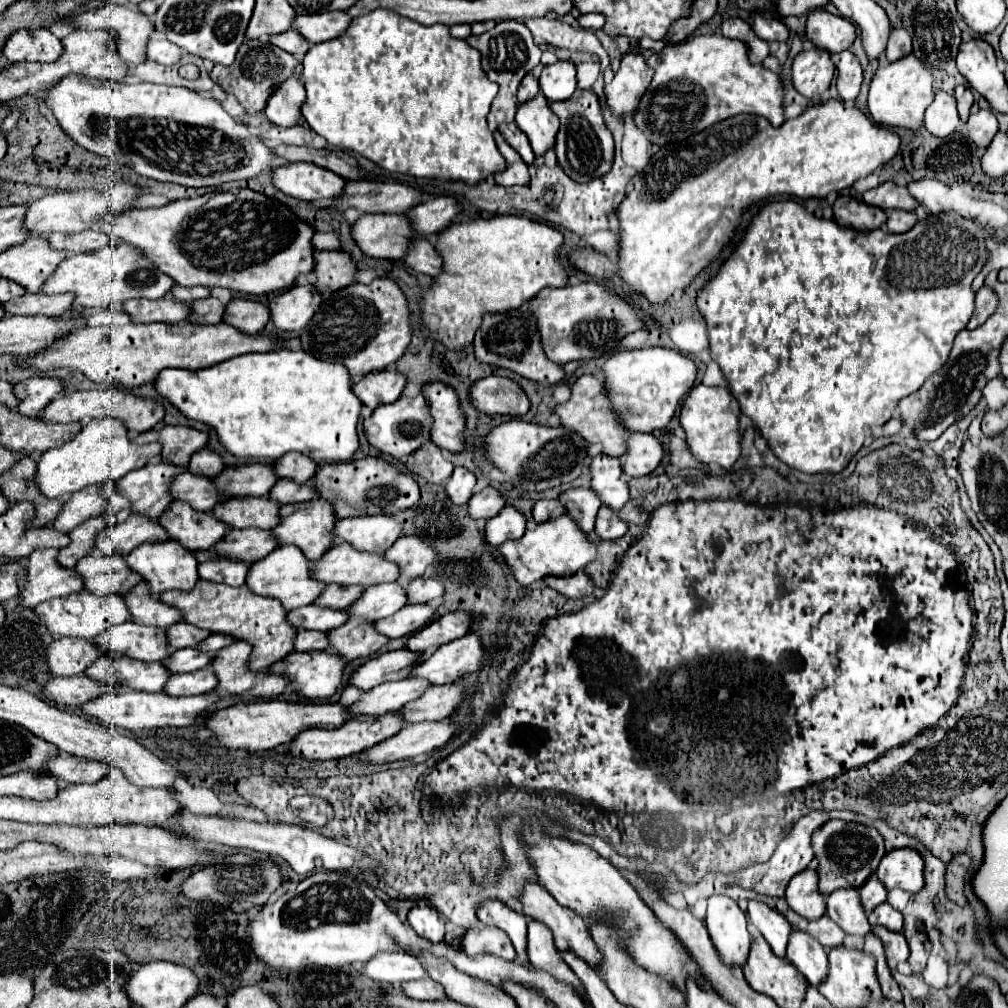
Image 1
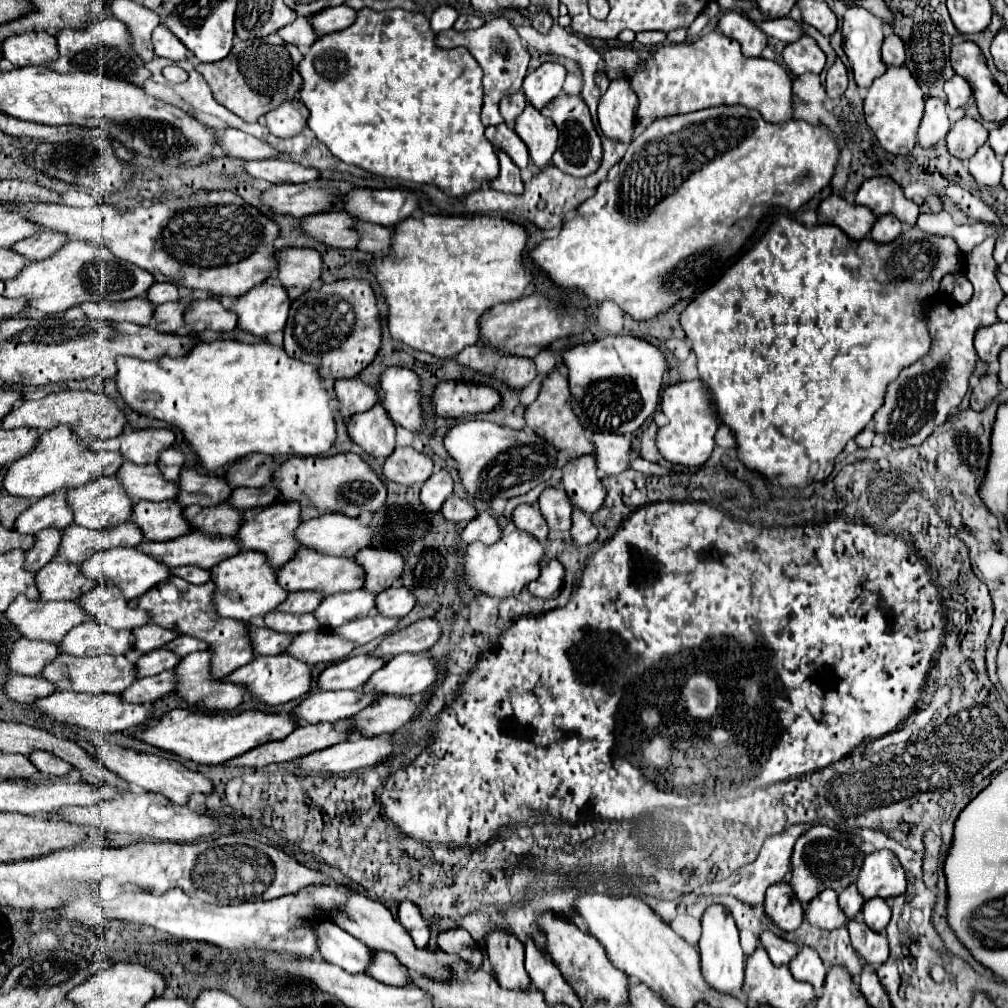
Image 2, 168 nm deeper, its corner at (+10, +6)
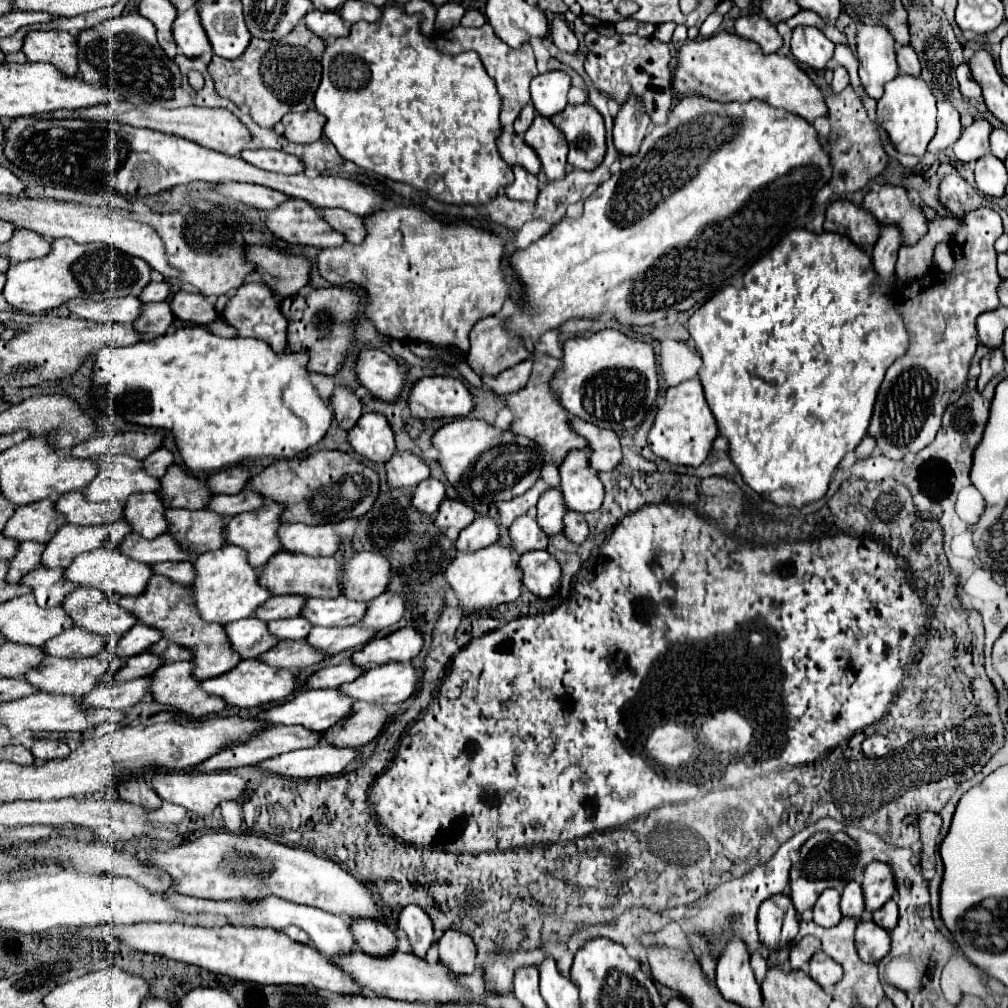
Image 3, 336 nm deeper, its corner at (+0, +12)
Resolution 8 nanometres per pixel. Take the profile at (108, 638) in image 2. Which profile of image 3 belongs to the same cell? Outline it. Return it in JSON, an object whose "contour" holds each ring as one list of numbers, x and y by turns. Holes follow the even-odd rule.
{"contour":[[73,626,71,630,65,630,63,634,51,638,43,650,49,656,59,658,83,658,83,656,97,656,105,650,107,638,99,634,91,634,79,626]]}

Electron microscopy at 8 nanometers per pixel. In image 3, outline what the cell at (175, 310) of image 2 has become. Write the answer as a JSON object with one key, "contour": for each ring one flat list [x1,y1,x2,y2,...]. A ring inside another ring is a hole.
{"contour":[[153,302,153,304,143,306,143,314,133,324,133,328,143,338,157,338,165,334,165,330,173,324,173,320,175,320,175,314,169,302]]}

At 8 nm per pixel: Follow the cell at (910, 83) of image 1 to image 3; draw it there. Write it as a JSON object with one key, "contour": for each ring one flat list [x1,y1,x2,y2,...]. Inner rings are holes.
{"contour":[[899,74,885,86,885,94,877,100,877,116,885,132,889,134,895,148,903,154,923,156,927,150,929,140,935,136,937,130,937,110,935,110,935,96,931,88,919,76]]}

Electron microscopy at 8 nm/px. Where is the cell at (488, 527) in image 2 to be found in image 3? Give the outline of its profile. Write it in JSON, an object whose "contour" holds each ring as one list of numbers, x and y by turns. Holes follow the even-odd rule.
{"contour":[[477,516,457,538,457,550,477,550,499,540,499,524,491,516]]}

